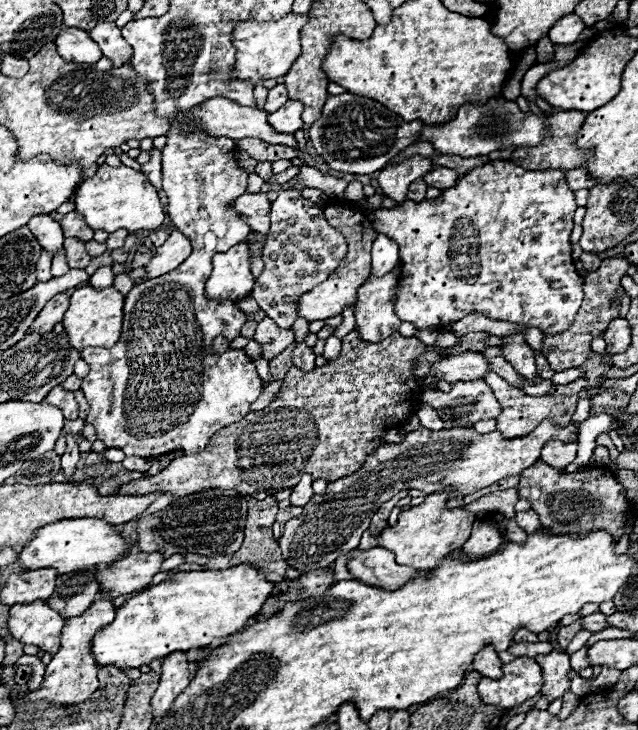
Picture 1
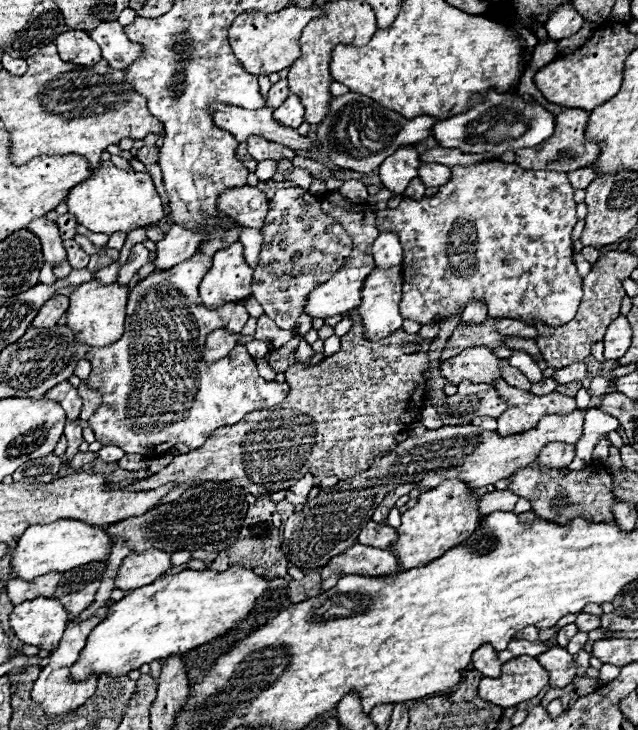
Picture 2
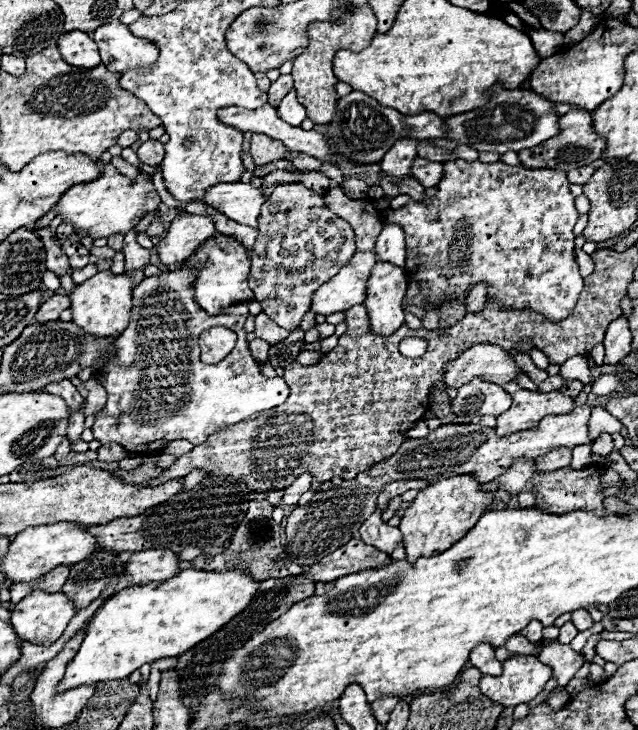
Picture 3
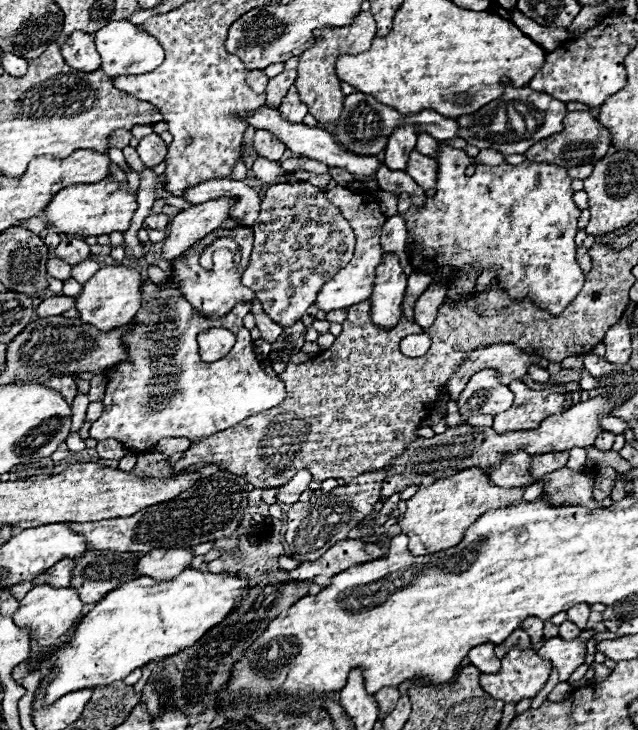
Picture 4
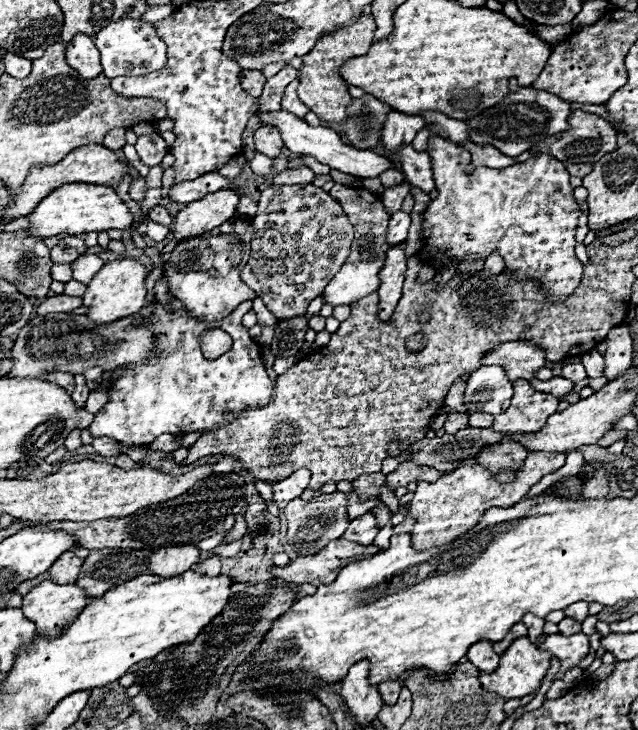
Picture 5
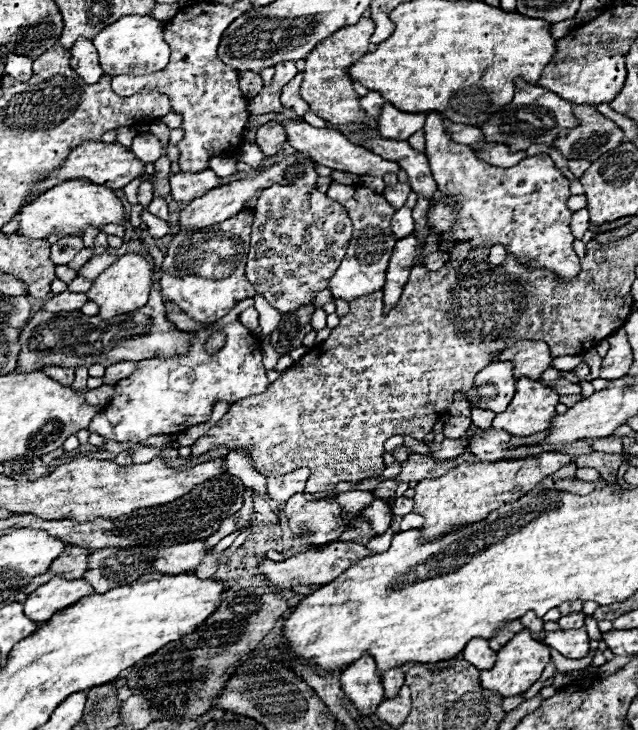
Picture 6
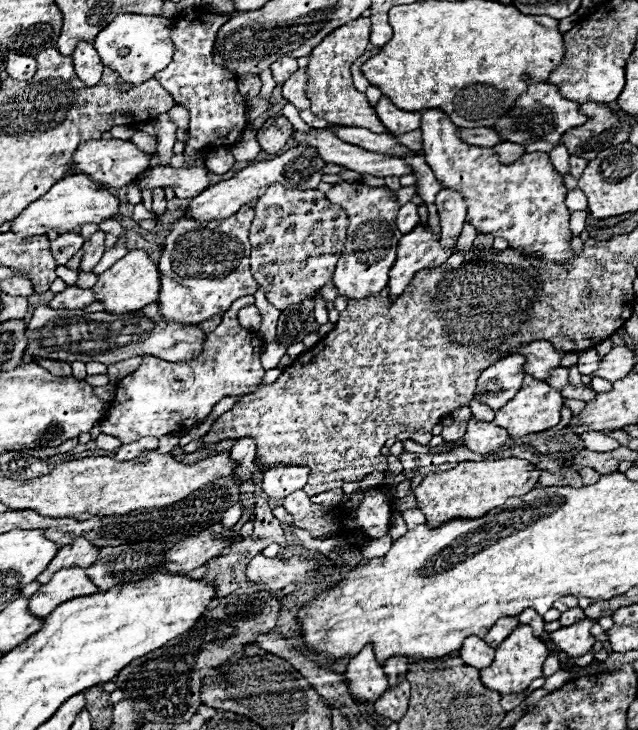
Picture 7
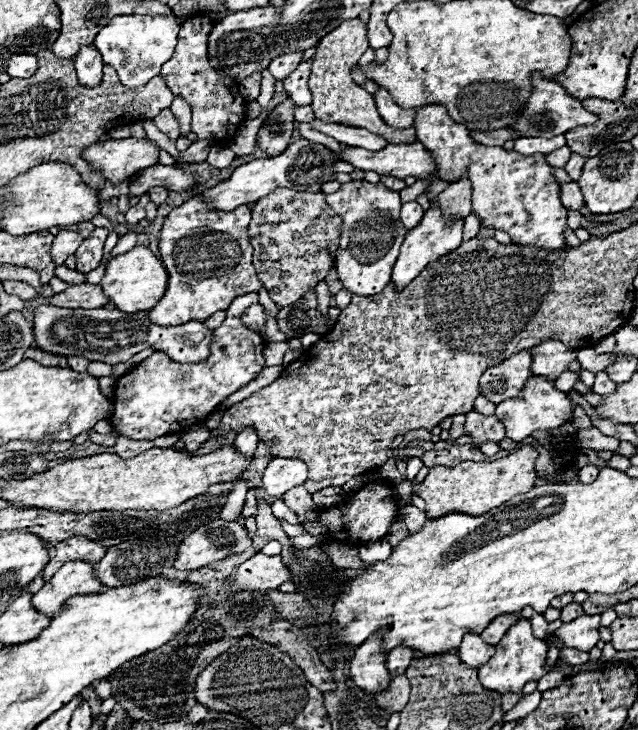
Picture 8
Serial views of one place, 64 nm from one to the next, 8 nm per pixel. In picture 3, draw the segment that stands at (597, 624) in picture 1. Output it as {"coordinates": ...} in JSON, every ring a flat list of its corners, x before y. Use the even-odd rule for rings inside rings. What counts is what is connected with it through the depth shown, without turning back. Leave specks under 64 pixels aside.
{"coordinates":[[582,608,580,612,574,610,574,612,572,612,572,622,574,622,574,626,576,626,578,630,588,630,588,628,594,624,586,608]]}

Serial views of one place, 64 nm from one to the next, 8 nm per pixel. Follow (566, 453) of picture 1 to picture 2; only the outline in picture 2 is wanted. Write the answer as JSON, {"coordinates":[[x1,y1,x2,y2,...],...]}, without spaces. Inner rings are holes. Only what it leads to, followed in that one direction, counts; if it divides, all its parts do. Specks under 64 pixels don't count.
{"coordinates":[[560,442,548,444,536,458,540,468,568,468,572,460,574,460,574,446,564,446]]}

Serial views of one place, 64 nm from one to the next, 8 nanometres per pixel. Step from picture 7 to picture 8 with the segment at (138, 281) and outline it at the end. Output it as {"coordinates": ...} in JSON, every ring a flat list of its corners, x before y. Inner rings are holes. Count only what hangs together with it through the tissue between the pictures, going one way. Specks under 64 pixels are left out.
{"coordinates":[[136,246,136,248,128,250,126,254,114,256,108,262,108,270,106,270,100,286,108,294,110,302,114,302,116,308,122,312,150,310,166,294,168,272,164,268,164,262,160,258,156,258,146,246]]}

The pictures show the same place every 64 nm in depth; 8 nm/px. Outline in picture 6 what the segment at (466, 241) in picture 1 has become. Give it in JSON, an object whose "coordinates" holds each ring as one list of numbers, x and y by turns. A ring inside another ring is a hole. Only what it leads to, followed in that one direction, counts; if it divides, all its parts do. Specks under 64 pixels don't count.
{"coordinates":[[428,112,426,114,426,124,424,124,424,134,426,134,426,156,434,174,434,180,438,184,438,190,442,194,454,196,458,204,458,216,454,214,450,204,432,204,428,212,428,224,434,226,440,234,448,232,452,228,454,218,458,218,458,228,452,236,454,242,462,242,464,238,472,242,472,248,480,244,504,244,508,254,514,254,522,264,532,266,532,268,548,268,562,276,562,280,570,280,578,274,580,270,580,258,576,256,572,242,574,236,570,232,570,218,572,212,566,208,566,200,570,198,568,190,568,178,562,176,562,172,554,166,552,158,548,154,536,154,528,156,522,162,518,162,512,168,498,168,492,166,484,160,478,158,478,152,472,150,466,144,456,144,450,140,450,134,446,130,446,120,438,112]]}

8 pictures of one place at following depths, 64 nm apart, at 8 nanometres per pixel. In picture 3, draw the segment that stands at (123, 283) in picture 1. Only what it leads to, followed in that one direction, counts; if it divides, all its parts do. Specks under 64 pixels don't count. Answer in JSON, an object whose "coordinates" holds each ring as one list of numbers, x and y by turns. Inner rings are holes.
{"coordinates":[[136,228,130,230,124,236,124,248,122,248,122,252,126,256,126,272,134,272,134,270,138,270,138,268,142,268,142,266,148,264,150,252,136,242]]}

